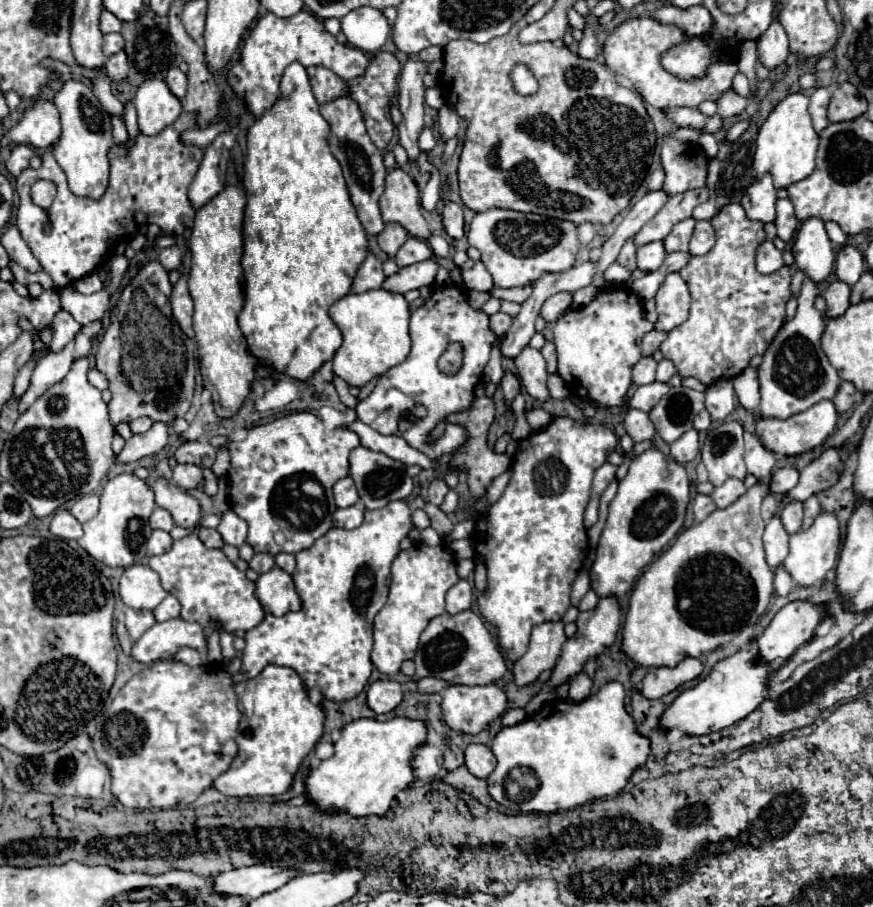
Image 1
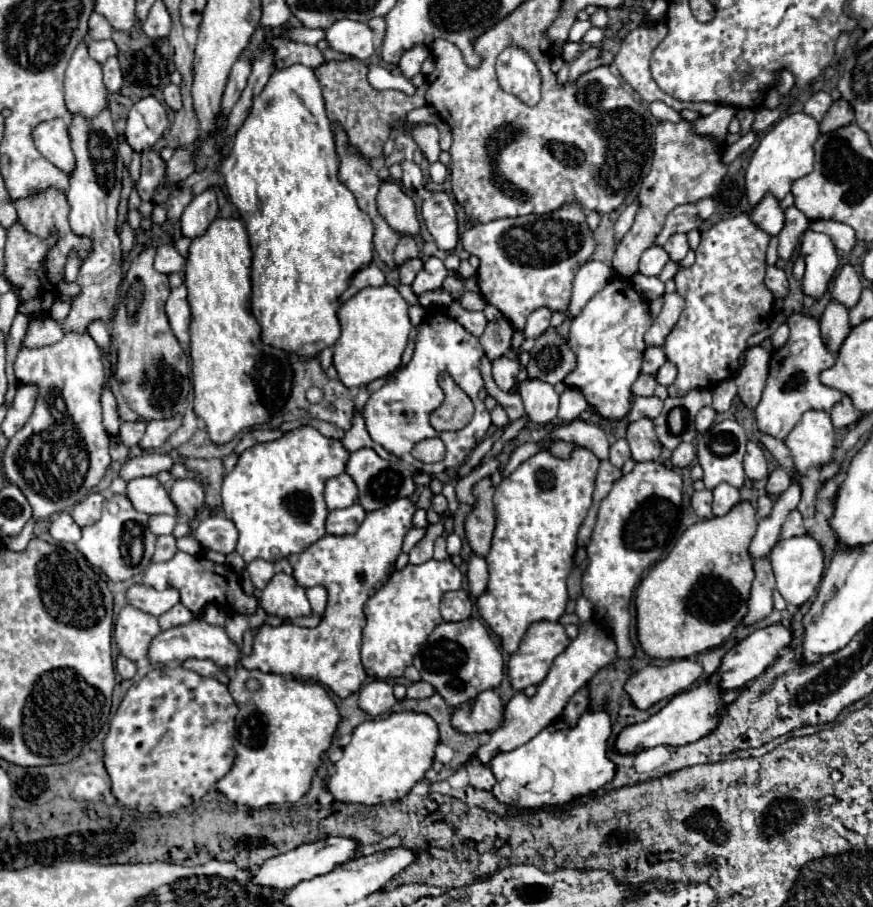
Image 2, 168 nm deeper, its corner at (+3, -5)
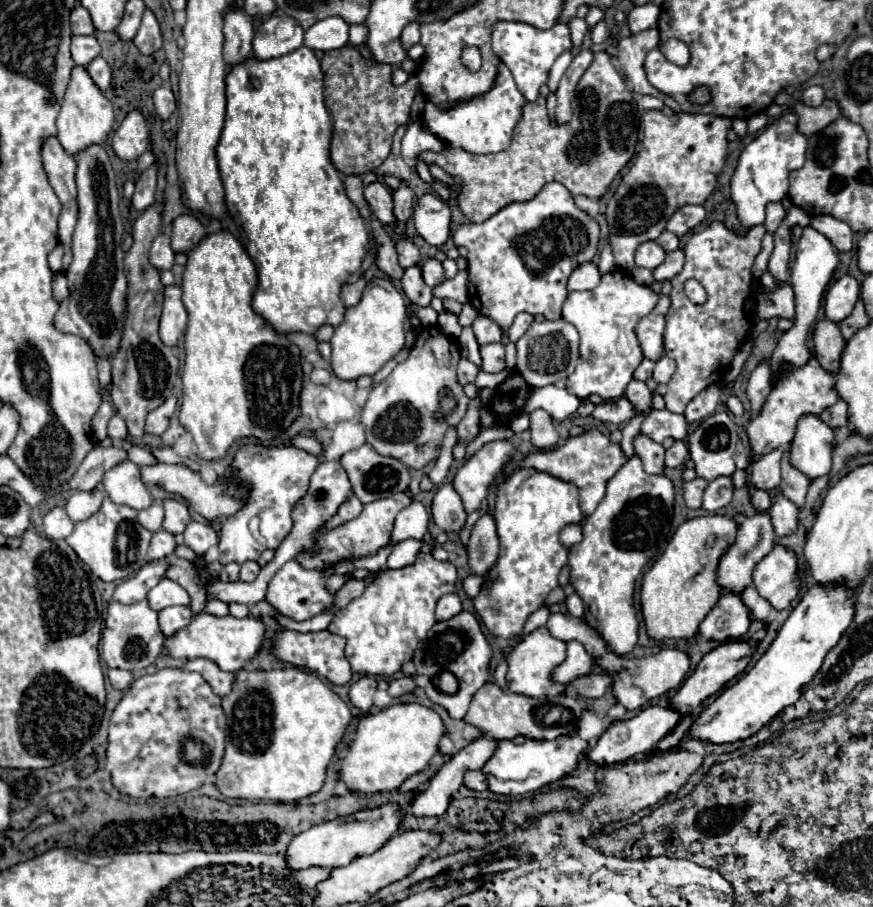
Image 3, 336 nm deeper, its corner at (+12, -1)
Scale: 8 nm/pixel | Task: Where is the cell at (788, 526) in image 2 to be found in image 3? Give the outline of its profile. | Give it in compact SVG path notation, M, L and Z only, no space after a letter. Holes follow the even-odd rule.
M784 494L776 496L776 500L774 500L774 504L770 506L768 512L772 516L774 534L778 538L796 532L796 526L798 526L798 506L792 504L788 498L784 498Z

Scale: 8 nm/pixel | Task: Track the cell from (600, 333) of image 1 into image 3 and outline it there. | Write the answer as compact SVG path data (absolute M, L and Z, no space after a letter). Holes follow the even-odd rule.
M622 270L604 274L602 282L594 290L570 292L562 308L562 318L574 324L580 332L580 358L572 376L566 378L566 390L578 398L586 398L590 394L598 394L604 400L622 398L632 380L632 372L644 358L634 326L656 306L656 302L658 294L648 286L636 284Z

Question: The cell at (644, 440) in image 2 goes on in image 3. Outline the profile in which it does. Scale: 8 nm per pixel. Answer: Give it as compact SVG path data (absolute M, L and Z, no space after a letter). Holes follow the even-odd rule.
M638 434L634 438L634 452L642 460L644 470L648 474L660 474L664 470L664 448L662 444L654 442L652 438Z

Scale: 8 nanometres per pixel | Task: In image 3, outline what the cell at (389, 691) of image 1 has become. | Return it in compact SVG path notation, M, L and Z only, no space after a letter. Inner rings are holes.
M362 676L350 686L350 702L360 708L362 712L368 712L374 704L374 692L376 692L376 678L372 676Z

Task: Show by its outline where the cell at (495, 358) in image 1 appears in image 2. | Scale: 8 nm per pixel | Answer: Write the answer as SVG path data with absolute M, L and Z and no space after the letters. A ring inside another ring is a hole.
M505 318L489 322L485 326L485 332L481 334L481 346L487 354L487 358L495 360L495 358L503 356L505 352L509 352L511 336L513 336L513 328Z

